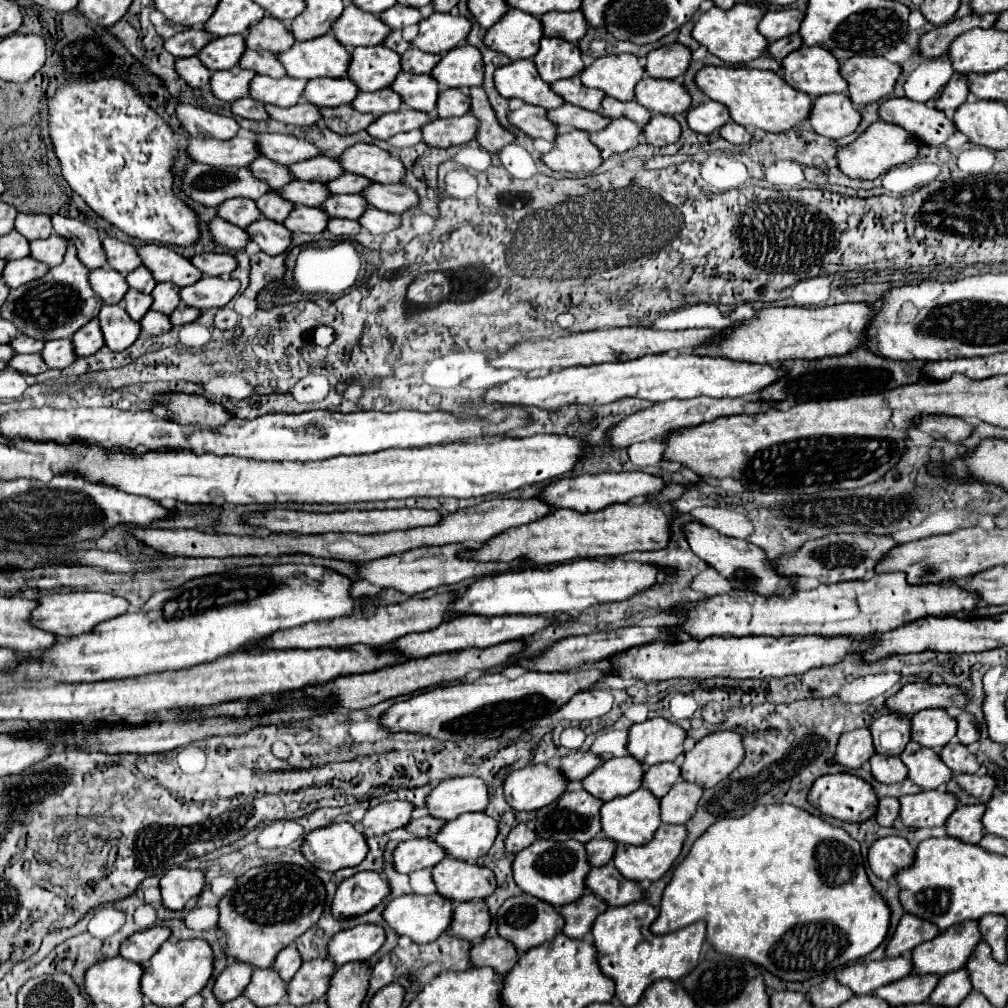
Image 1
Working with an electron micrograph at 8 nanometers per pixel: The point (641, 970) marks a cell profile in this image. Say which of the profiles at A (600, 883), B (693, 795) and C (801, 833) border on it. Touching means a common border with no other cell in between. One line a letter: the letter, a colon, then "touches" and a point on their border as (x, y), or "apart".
A: touches (626, 903)
B: apart
C: touches (679, 928)

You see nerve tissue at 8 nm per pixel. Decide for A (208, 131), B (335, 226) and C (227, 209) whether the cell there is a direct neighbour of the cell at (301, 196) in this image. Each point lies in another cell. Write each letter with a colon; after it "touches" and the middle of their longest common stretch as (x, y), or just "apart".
A: apart
B: apart
C: apart

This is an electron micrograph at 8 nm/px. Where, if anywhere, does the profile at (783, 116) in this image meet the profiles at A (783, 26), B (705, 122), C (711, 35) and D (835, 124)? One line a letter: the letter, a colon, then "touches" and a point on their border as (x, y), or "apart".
A: apart
B: touches (722, 104)
C: touches (735, 64)
D: touches (812, 109)

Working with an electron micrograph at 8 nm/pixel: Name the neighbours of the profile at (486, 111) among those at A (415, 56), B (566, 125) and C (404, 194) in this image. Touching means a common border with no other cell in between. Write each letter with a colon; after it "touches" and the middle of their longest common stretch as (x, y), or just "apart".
A: apart
B: apart
C: apart

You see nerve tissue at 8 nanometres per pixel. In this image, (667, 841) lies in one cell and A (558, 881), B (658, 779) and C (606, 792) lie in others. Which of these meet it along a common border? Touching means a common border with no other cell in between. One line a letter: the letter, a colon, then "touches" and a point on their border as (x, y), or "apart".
A: apart
B: apart
C: apart

